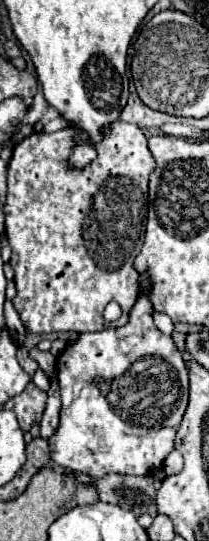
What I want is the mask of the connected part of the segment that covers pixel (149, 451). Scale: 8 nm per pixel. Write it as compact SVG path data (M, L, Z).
M141 294L139 300L135 302L135 306L131 308L131 316L129 322L121 328L103 328L99 332L85 332L79 334L79 338L75 342L71 342L57 358L57 380L59 380L59 390L61 390L61 416L59 416L59 426L55 430L55 434L47 440L49 442L49 452L51 452L51 460L59 466L77 470L77 472L85 472L89 476L93 476L95 480L103 478L105 474L127 474L127 476L143 476L149 474L153 470L161 470L165 458L173 452L173 444L175 444L175 432L179 428L179 422L185 414L187 408L187 394L189 394L189 380L187 380L187 366L185 360L179 352L179 348L175 346L171 336L165 336L163 332L159 332L153 324L153 306L147 294Z

